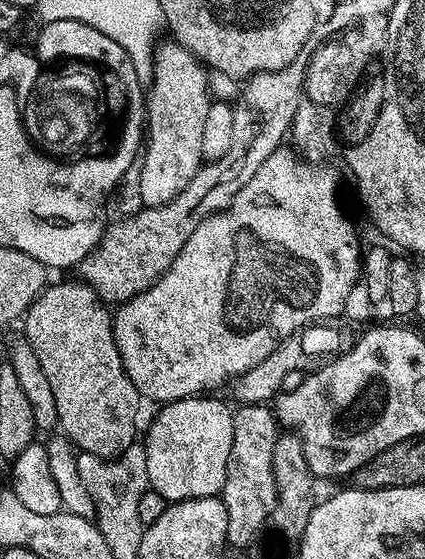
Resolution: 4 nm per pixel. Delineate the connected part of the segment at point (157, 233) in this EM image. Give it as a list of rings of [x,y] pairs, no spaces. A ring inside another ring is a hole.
[[[296,58],[289,66],[282,70],[268,70],[265,74],[255,75],[243,83],[239,98],[232,106],[234,116],[234,136],[230,150],[221,159],[216,161],[205,161],[199,172],[186,184],[183,192],[170,204],[143,207],[140,213],[130,217],[117,219],[105,229],[104,237],[95,250],[84,258],[78,267],[79,277],[99,296],[100,300],[106,304],[123,304],[130,299],[136,298],[151,286],[155,286],[158,279],[163,277],[169,270],[178,253],[186,246],[187,240],[194,234],[203,222],[214,214],[219,214],[254,180],[254,172],[266,164],[266,160],[273,152],[281,149],[285,145],[292,129],[292,121],[295,120],[295,113],[301,106],[297,99],[299,85],[302,77],[302,60]]]

